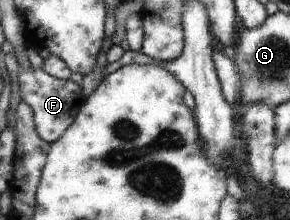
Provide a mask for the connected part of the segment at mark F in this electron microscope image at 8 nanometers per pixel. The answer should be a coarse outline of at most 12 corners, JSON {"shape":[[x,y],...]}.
{"shape":[[19,67],[21,101],[51,144],[75,120],[82,86]]}

